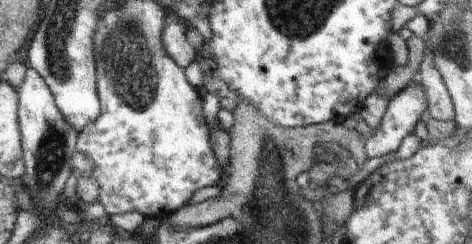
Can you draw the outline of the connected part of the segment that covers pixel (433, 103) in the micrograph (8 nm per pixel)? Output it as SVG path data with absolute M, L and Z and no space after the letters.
M427 48L416 78L424 87L428 99L426 114L438 120L454 121L454 105L443 78L434 66L432 53Z

